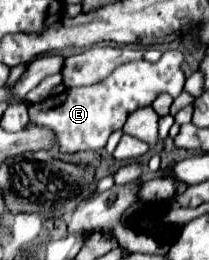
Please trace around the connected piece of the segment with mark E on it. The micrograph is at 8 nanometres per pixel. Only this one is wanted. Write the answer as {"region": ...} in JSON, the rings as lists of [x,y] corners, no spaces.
{"region":[[[167,50],[155,64],[145,60],[135,60],[121,64],[107,76],[105,80],[81,86],[81,88],[67,88],[63,94],[49,96],[43,102],[29,104],[29,118],[39,126],[47,126],[55,132],[61,152],[79,152],[79,150],[99,150],[107,144],[111,132],[123,128],[127,116],[137,108],[151,106],[153,100],[167,92],[173,98],[181,94],[185,84],[183,66],[183,52]]]}

